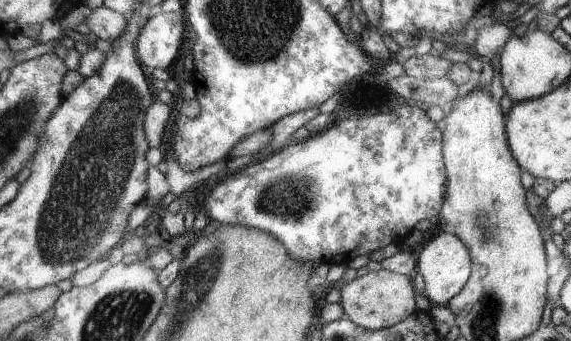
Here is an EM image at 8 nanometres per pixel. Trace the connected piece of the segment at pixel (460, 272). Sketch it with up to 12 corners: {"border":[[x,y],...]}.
{"border":[[452,230],[420,253],[426,297],[449,303],[472,280],[468,246]]}

